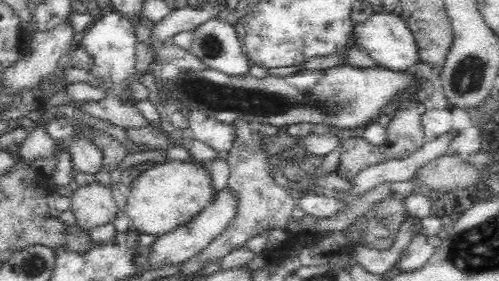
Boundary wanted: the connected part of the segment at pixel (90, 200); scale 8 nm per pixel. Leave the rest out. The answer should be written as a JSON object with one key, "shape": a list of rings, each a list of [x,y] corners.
{"shape":[[[100,184],[81,186],[71,196],[76,225],[82,230],[93,230],[101,225],[112,224],[119,215],[111,188]]]}

